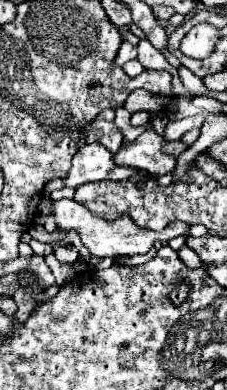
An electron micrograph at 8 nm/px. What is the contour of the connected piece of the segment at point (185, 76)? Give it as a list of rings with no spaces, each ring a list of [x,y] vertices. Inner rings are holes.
[[[179,66],[177,74],[179,74],[179,80],[181,80],[181,84],[183,84],[185,90],[189,90],[193,94],[205,94],[207,92],[205,86],[203,86],[203,82],[201,82],[201,78],[197,78],[193,72],[189,72],[189,68]]]

